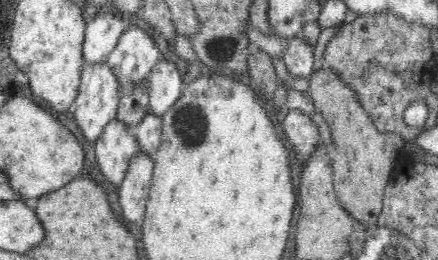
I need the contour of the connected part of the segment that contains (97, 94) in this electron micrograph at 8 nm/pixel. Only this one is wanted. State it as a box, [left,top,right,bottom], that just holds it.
[72,63,120,142]

